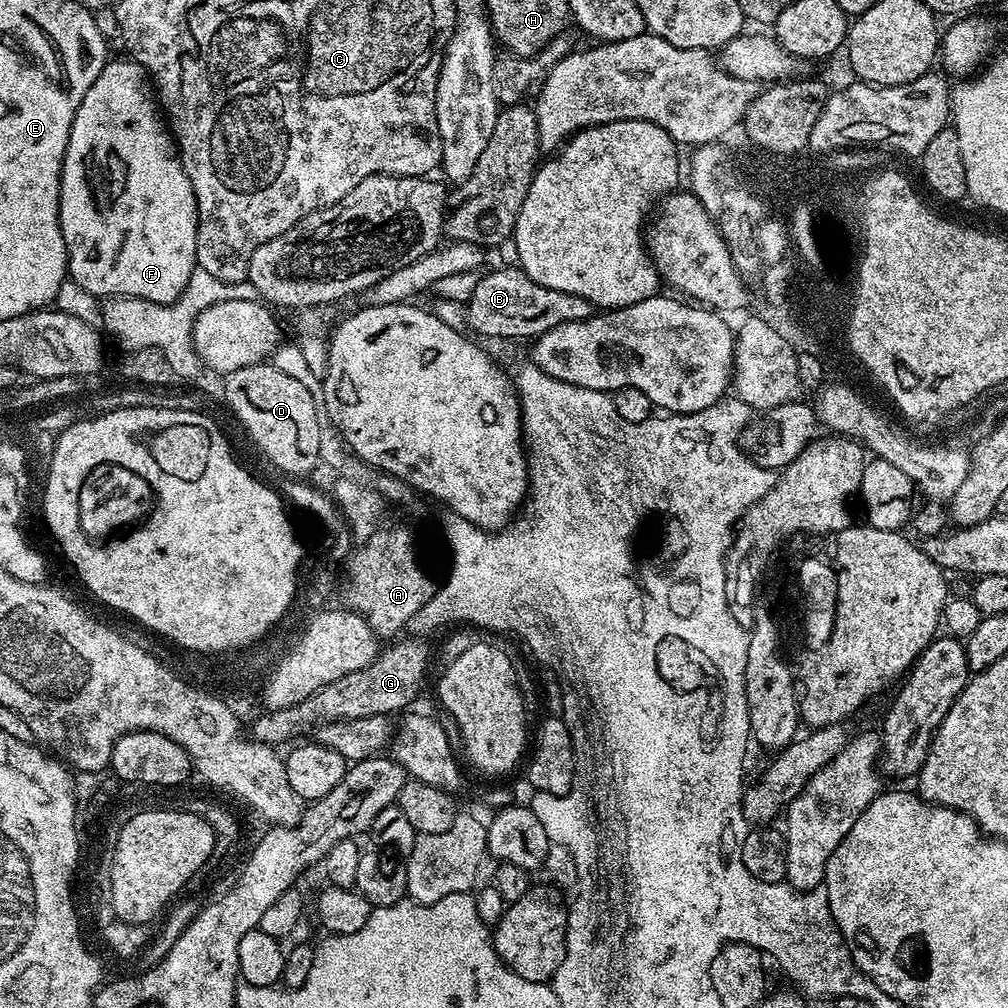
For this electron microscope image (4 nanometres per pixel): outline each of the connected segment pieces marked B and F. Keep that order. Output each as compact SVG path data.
M519 266L513 268L496 268L488 272L472 288L466 303L466 324L480 336L493 336L496 340L512 340L515 336L535 338L553 330L560 323L578 322L593 315L594 306L586 298L578 298L578 294L566 294L558 290L550 290L538 282L534 282Z
M131 58L124 60L109 59L98 78L86 90L82 102L76 111L76 117L70 130L70 138L64 155L64 165L60 175L60 229L68 251L68 276L83 292L94 298L110 296L133 296L149 300L155 304L172 304L186 290L190 282L190 274L196 267L196 231L198 230L198 214L196 213L196 195L190 186L188 171L184 168L183 159L161 109L154 95L150 77L141 64Z

